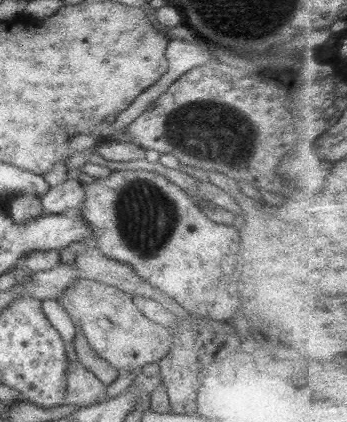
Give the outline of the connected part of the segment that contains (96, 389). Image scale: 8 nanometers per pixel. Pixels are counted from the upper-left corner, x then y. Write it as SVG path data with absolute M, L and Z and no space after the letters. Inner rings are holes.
M66 358L64 370L64 402L62 404L75 404L88 406L92 403L106 401L106 385L102 384L94 373L84 369L82 365Z

